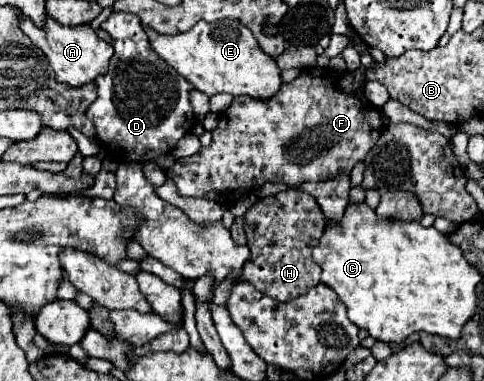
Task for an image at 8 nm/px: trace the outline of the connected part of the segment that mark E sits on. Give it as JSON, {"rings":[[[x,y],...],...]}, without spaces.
{"rings":[[[240,21],[196,23],[182,35],[158,35],[146,29],[152,49],[182,77],[186,77],[198,91],[208,97],[218,93],[230,93],[234,97],[248,95],[254,99],[272,99],[282,87],[282,71],[276,59],[266,55],[254,35]]]}

